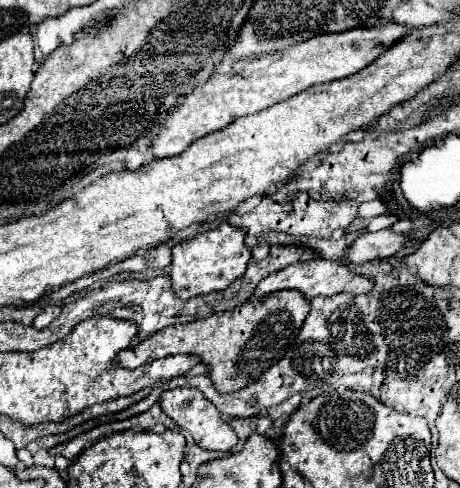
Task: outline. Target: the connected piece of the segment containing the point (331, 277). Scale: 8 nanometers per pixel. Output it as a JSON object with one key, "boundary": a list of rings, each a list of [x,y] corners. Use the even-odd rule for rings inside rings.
{"boundary":[[[308,260],[308,262],[296,262],[292,266],[286,266],[278,272],[272,272],[268,278],[260,280],[260,284],[254,290],[254,296],[264,296],[268,292],[278,292],[278,290],[298,290],[304,294],[304,298],[312,300],[316,296],[334,296],[340,292],[350,292],[350,294],[366,294],[372,290],[372,280],[352,274],[346,264],[338,264],[332,260]]]}

